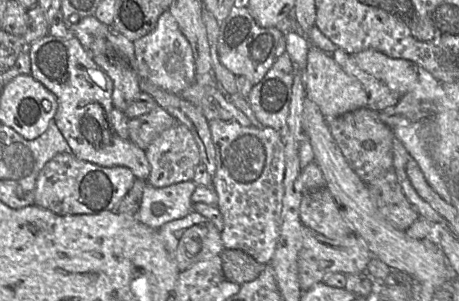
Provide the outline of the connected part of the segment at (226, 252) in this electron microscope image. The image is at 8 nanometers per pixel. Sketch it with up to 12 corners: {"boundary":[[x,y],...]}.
{"boundary":[[239,249],[219,256],[225,277],[239,285],[266,265]]}

